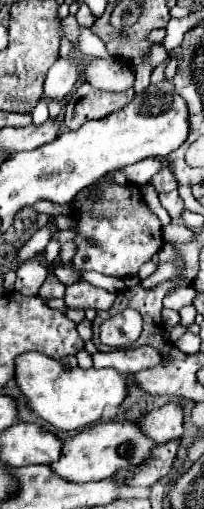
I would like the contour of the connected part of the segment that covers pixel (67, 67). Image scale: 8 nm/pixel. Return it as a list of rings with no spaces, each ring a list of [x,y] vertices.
[[[58,59],[54,67],[50,67],[44,83],[42,101],[62,101],[76,85],[82,75],[82,61],[80,59]]]

